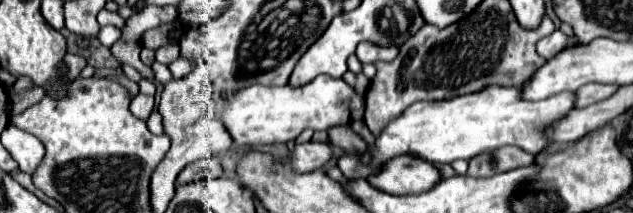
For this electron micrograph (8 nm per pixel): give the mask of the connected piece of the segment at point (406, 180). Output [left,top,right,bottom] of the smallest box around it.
[367,156,439,194]

